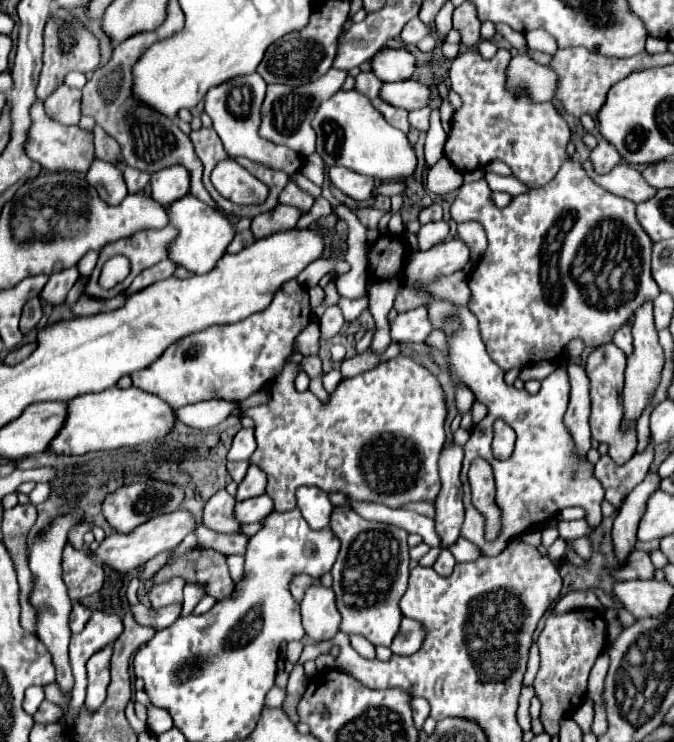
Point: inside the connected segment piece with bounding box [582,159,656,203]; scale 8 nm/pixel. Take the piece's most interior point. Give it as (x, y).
(625, 181)

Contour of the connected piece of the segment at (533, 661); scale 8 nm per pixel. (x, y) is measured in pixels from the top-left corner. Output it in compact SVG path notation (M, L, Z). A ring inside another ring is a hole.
M533 642L532 647L530 648L527 670L523 679L523 684L525 686L533 685L534 679L539 670L539 663L540 663L539 649L537 644Z

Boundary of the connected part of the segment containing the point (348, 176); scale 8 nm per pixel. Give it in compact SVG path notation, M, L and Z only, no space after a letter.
M334 167L330 169L330 181L348 197L356 199L356 201L366 201L374 195L374 179L354 173L350 169L342 169L342 167Z

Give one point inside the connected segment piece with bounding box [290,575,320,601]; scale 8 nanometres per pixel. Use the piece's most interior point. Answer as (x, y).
(302, 582)

